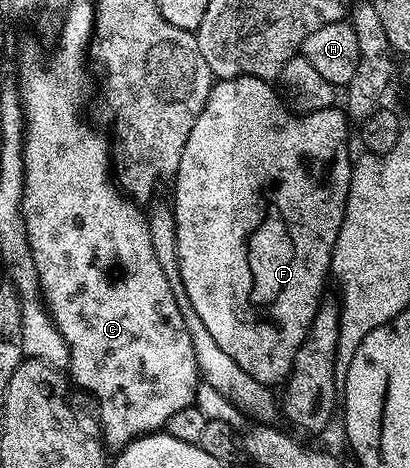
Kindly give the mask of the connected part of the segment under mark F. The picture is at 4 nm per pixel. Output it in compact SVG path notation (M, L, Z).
M260 77L219 79L212 84L201 115L197 115L193 131L189 131L189 139L185 139L185 151L181 151L181 163L173 178L173 186L175 185L173 212L179 271L185 291L193 309L197 311L197 315L201 317L206 330L213 335L214 342L221 347L221 351L225 351L225 355L229 355L229 359L233 359L233 363L237 363L241 371L249 371L253 379L268 387L275 387L278 381L279 384L286 382L293 367L293 359L313 323L316 311L319 310L321 298L324 296L323 284L329 281L331 253L335 249L337 235L341 231L353 168L353 156L351 157L351 149L347 146L347 125L349 118L339 107L302 115L288 109L283 104L282 97L273 88L272 82L262 81Z

